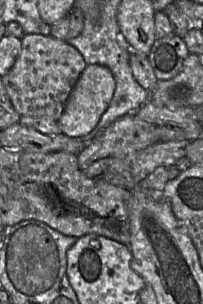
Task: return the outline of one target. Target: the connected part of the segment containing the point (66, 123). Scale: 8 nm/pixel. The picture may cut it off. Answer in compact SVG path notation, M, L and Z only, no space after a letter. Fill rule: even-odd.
M99 64L87 65L75 84L64 112L58 120L61 132L74 138L82 138L91 133L109 107L115 88L116 82L109 68Z

